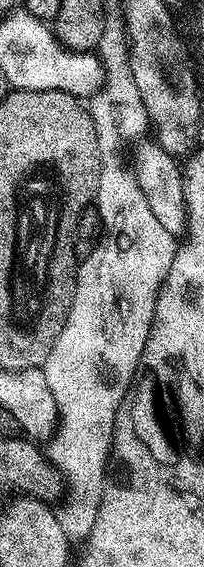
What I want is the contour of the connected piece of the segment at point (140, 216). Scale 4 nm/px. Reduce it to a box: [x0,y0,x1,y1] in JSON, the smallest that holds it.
[41,45,177,515]

